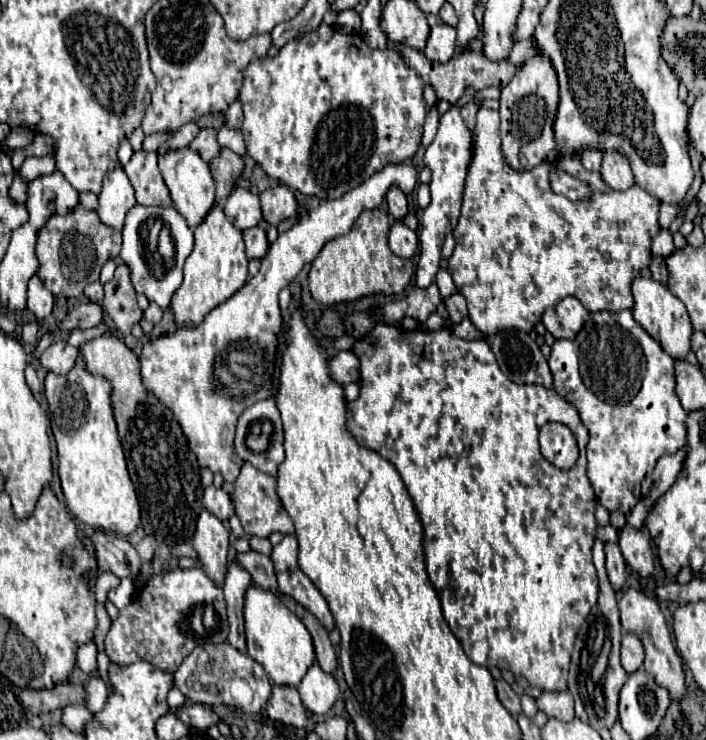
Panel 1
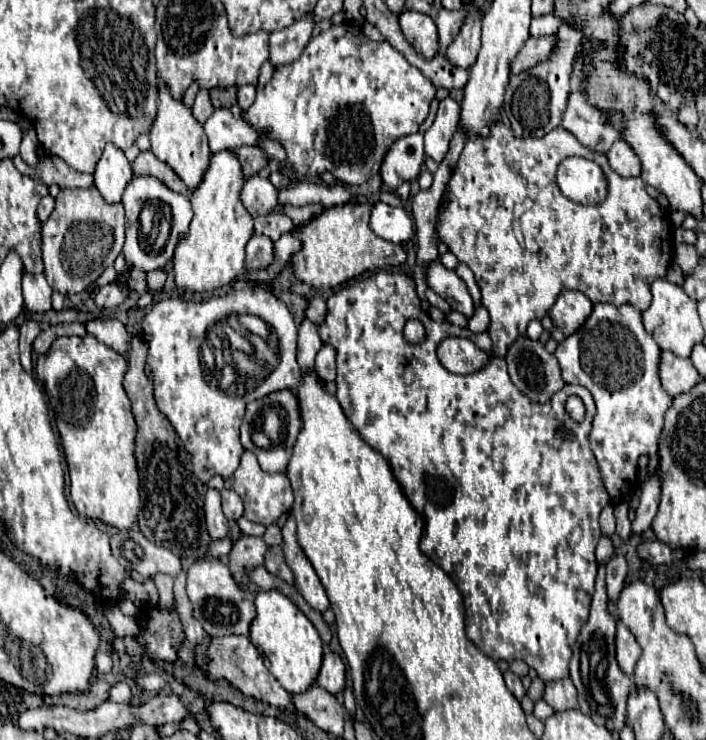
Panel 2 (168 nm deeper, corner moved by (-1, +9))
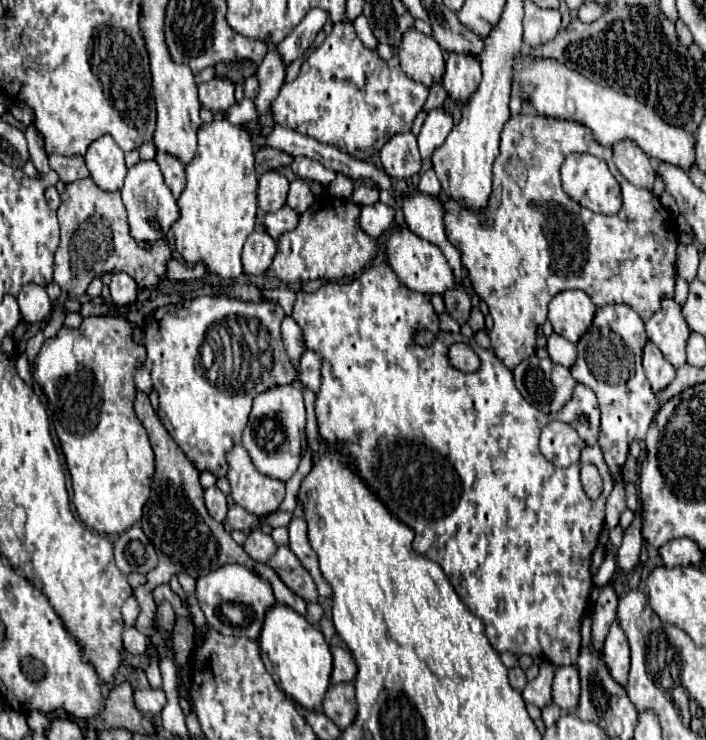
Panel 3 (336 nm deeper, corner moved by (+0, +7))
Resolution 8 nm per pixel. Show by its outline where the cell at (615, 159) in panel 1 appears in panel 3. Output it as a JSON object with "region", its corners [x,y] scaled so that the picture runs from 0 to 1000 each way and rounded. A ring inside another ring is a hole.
{"region":[[[878,189],[875,195],[870,195],[870,222],[890,246],[924,257],[929,232],[921,222],[921,211],[915,211],[915,205],[904,200],[904,195],[898,195],[895,189]]]}

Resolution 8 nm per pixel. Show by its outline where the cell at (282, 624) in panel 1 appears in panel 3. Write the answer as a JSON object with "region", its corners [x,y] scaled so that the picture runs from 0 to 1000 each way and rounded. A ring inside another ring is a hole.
{"region":[[[391,816],[377,830],[365,870],[371,893],[397,930],[428,957],[450,962],[450,951],[456,951],[456,941],[470,924],[470,881],[459,857],[448,851],[428,830],[405,822],[402,816]]]}

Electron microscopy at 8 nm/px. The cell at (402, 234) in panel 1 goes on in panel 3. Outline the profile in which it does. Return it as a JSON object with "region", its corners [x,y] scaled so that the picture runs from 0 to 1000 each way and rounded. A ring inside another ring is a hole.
{"region":[[[541,273],[510,281],[507,303],[527,322],[538,322],[544,311],[555,305],[555,300],[558,300],[558,284]]]}

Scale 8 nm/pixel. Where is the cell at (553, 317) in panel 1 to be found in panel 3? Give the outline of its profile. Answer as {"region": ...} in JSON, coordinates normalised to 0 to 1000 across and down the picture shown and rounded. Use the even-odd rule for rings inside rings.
{"region":[[[802,392],[782,403],[776,414],[776,432],[788,451],[807,462],[819,462],[822,454],[836,443],[844,414],[824,392]]]}

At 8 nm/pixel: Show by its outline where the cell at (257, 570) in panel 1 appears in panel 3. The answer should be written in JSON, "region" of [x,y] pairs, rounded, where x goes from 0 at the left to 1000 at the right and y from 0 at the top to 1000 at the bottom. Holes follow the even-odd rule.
{"region":[[[397,738],[394,746],[380,757],[380,762],[394,773],[397,784],[416,803],[428,805],[433,814],[450,814],[450,797],[439,773],[428,768],[425,757],[416,751],[416,746],[411,746],[408,738]]]}

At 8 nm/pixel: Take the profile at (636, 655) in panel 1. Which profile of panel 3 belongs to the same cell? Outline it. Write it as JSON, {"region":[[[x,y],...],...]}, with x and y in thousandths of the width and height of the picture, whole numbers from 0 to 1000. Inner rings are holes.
{"region":[[[875,841],[864,846],[864,854],[853,876],[853,892],[858,892],[858,903],[864,903],[864,914],[870,914],[875,924],[887,927],[890,908],[892,908],[892,876],[890,876],[887,857],[881,854]]]}

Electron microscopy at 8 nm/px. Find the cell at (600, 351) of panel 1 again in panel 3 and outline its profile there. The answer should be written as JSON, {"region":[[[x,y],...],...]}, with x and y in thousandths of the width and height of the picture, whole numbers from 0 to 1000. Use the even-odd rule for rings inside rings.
{"region":[[[856,414],[844,422],[839,441],[822,457],[819,489],[807,497],[813,514],[841,527],[847,538],[853,557],[847,597],[870,646],[875,646],[878,632],[887,624],[892,597],[915,592],[915,581],[932,557],[929,532],[924,530],[909,497],[909,468],[915,459],[912,435],[892,414]]]}

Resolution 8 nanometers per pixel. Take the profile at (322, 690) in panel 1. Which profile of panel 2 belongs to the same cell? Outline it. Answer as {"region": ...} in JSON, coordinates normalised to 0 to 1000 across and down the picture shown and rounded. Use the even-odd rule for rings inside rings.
{"region":[[[460,878],[458,897],[455,897],[455,905],[452,905],[446,922],[449,922],[449,927],[463,932],[466,938],[477,938],[480,932],[486,932],[486,927],[489,927],[489,897],[475,881]]]}

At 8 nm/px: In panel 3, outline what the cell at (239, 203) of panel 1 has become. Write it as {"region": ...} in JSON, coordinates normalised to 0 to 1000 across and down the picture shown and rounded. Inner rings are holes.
{"region":[[[377,232],[365,243],[365,281],[371,286],[391,286],[405,276],[408,243],[397,232]]]}

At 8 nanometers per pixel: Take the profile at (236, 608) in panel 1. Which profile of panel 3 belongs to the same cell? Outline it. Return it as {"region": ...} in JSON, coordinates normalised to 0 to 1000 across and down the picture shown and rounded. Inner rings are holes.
{"region":[[[360,716],[351,722],[346,732],[346,743],[354,749],[354,754],[365,759],[380,759],[380,754],[391,746],[391,732],[385,730],[382,722],[374,722],[371,716]]]}

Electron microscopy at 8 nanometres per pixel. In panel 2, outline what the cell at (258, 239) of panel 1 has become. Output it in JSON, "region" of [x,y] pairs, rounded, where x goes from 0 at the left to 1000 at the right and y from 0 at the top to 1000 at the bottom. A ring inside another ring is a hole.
{"region":[[[375,289],[375,292],[364,292],[361,295],[361,316],[378,319],[384,324],[392,324],[401,314],[415,311],[415,300],[409,292],[404,289]]]}

